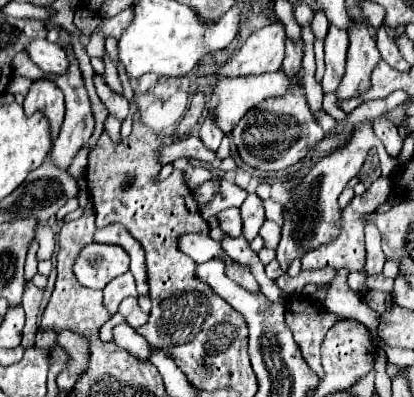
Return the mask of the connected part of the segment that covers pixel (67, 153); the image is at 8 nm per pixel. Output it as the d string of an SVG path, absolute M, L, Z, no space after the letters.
M63 45L65 47L65 53L69 55L69 71L65 71L65 75L47 75L47 79L51 79L63 93L65 93L65 121L61 125L61 133L57 137L57 141L53 143L53 149L51 149L51 161L65 169L71 165L73 157L77 155L77 151L89 141L91 133L93 133L93 115L91 115L91 105L89 105L89 97L87 97L87 91L85 91L85 83L83 83L83 75L81 75L81 69L79 69L79 61L75 59L73 55L73 49Z

